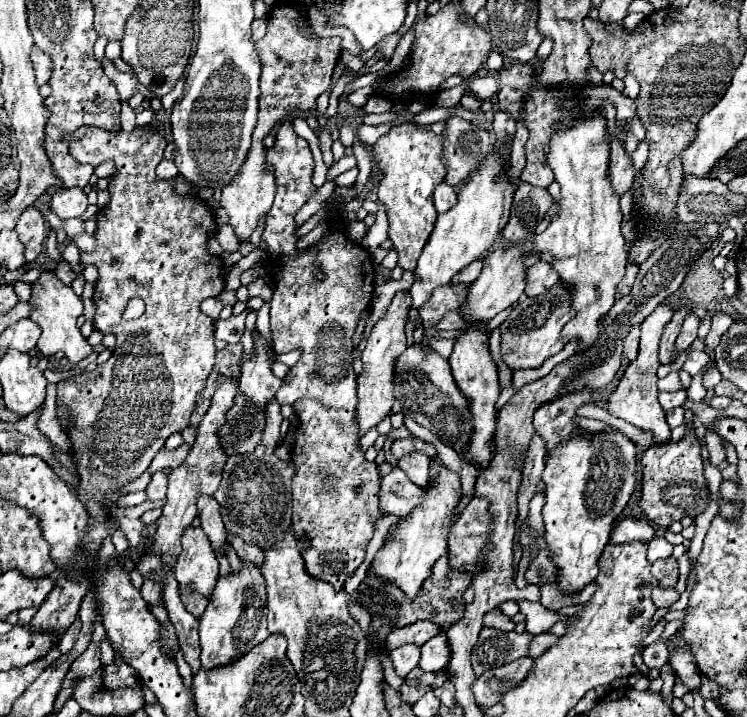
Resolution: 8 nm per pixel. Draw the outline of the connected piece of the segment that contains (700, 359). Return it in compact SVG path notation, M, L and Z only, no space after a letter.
M688 350L688 358L684 362L684 370L694 376L698 374L698 370L710 360L710 356L704 352L704 350Z

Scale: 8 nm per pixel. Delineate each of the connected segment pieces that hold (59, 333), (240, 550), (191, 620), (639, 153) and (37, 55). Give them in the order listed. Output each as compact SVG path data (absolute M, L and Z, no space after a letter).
M44 270L40 274L40 278L36 282L32 282L30 300L34 304L30 320L34 320L42 328L42 334L38 338L38 348L46 358L60 350L60 352L64 352L68 362L72 366L76 366L82 358L92 354L92 346L86 342L86 338L80 334L80 330L76 326L76 320L82 314L82 298L78 298L70 286L64 286L52 270Z
M228 534L228 538L230 538L230 544L232 544L232 548L236 550L236 554L238 554L240 560L244 560L244 562L252 562L252 564L256 564L258 568L264 564L264 554L262 554L260 548L254 548L254 546L246 544L244 540L232 536L232 534Z
M150 550L148 558L144 558L144 562L140 562L140 566L136 568L142 576L148 572L154 572L154 578L158 580L158 584L164 586L164 604L170 616L170 622L176 628L176 634L180 638L180 648L184 652L184 660L190 664L192 672L200 670L200 644L198 644L198 618L192 616L190 612L186 612L184 604L178 598L178 582L174 578L174 574L166 568L160 566L160 558L156 558Z
M642 140L642 142L638 144L636 152L632 154L632 160L634 160L634 168L636 168L636 170L640 170L640 168L646 164L646 160L648 160L648 142L646 142L646 140Z
M34 46L30 60L32 60L34 72L36 72L36 84L38 86L46 84L50 80L50 74L52 74L52 58L48 54L44 54L38 46Z

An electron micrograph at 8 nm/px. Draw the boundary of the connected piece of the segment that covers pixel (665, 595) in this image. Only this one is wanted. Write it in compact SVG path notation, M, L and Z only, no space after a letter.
M656 586L656 588L652 590L652 602L654 602L656 608L666 608L666 606L674 604L678 598L680 598L680 594L678 594L674 588Z

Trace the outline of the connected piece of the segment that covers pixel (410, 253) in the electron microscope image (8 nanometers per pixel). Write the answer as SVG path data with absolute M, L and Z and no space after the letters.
M396 126L386 136L382 136L374 146L374 162L382 170L382 180L378 184L378 198L386 206L388 214L388 240L392 242L392 250L398 254L398 266L414 272L416 260L426 246L438 212L434 210L432 192L444 182L444 164L440 160L442 150L442 134L434 134L422 130L418 126Z

